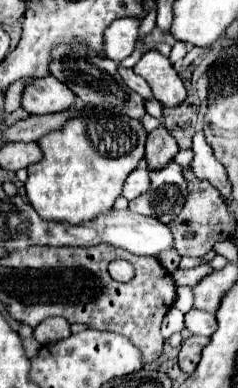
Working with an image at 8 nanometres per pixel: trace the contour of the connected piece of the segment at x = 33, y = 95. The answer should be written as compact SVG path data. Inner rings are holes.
M49 74L27 82L21 96L21 108L29 114L55 114L69 110L75 100L77 96L63 82Z

